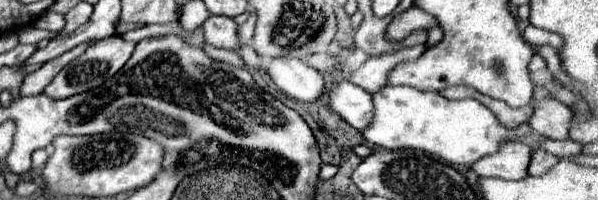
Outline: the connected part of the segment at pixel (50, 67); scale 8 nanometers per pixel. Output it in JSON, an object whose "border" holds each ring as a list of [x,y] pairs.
{"border":[[[93,40],[93,42],[89,42],[89,44],[81,44],[81,46],[77,46],[77,48],[69,50],[69,52],[65,52],[63,56],[59,56],[59,58],[47,62],[47,64],[43,64],[39,70],[27,74],[27,78],[25,78],[23,86],[21,86],[21,96],[35,96],[35,94],[43,92],[45,86],[61,72],[63,66],[67,66],[71,60],[79,58],[79,56],[81,56],[91,44],[95,44],[95,42],[97,42],[97,40]]]}

